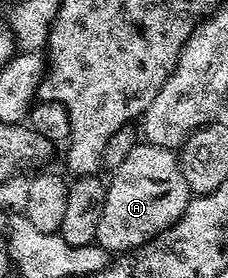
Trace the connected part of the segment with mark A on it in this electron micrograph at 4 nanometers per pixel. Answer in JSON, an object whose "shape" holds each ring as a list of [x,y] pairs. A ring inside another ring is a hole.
{"shape":[[[150,143],[136,144],[125,163],[110,174],[95,241],[108,251],[136,249],[170,227],[185,211],[192,196],[179,165],[173,160],[172,150]]]}

